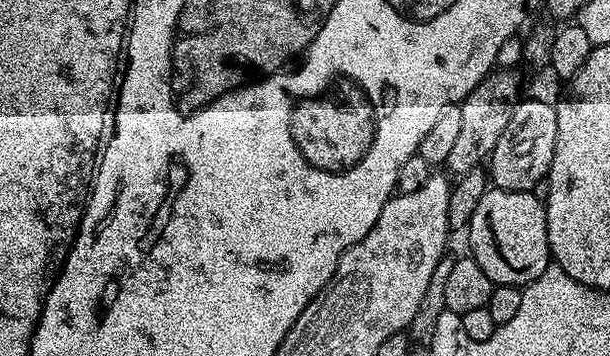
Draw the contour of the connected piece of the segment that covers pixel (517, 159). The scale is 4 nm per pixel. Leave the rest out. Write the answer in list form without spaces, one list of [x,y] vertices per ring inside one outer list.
[[[521,99],[512,108],[512,117],[502,134],[498,138],[498,146],[494,146],[490,157],[490,180],[495,187],[502,190],[515,192],[531,192],[532,187],[539,180],[544,180],[548,175],[554,146],[558,134],[558,118],[555,107],[544,100]]]

